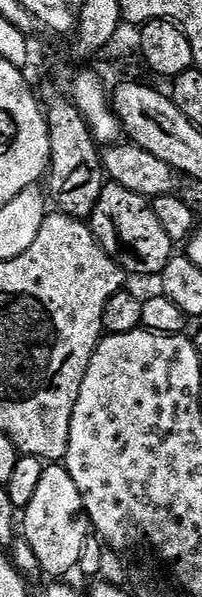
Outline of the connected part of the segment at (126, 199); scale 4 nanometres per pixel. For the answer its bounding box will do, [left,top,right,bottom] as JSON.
[90,182,174,277]

